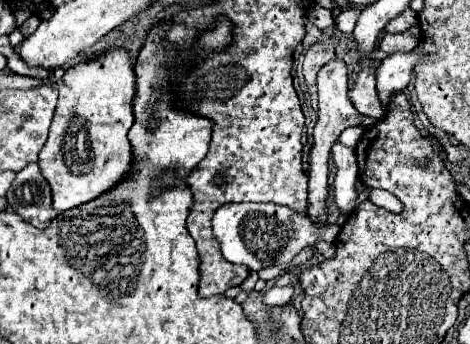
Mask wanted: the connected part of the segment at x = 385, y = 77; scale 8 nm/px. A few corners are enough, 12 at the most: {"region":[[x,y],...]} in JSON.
{"region":[[395,52],[379,64],[377,94],[383,110],[407,88],[423,56]]}

